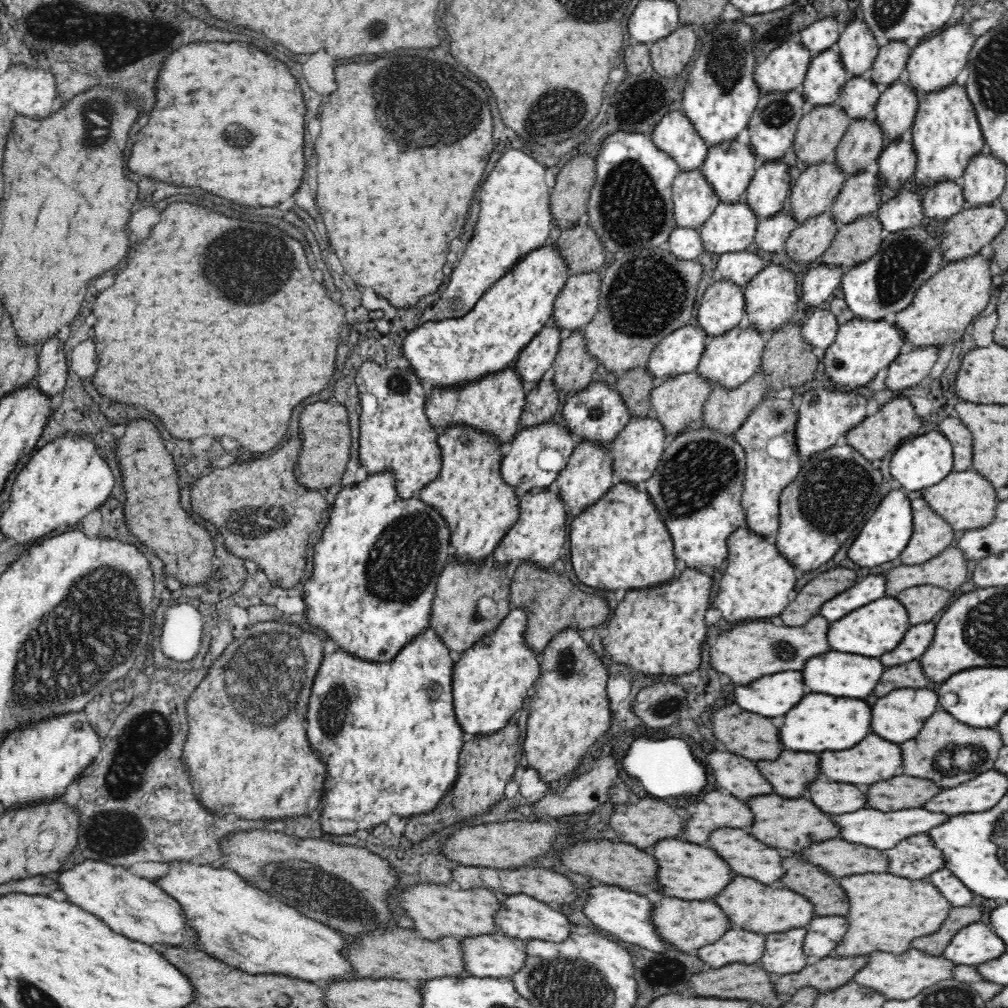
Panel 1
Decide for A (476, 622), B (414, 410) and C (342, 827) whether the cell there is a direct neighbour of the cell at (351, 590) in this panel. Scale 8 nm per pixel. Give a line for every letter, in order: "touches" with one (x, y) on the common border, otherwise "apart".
A: touches (435, 593)
B: touches (393, 482)
C: touches (382, 662)

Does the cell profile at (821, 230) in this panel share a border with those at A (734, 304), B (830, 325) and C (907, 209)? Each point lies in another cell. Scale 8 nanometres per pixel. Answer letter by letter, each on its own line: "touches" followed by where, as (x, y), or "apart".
A: apart
B: apart
C: apart

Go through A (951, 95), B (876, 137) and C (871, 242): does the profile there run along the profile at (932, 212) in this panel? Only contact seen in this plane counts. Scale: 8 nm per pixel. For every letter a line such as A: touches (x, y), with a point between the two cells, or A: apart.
A: touches (942, 182)
B: apart
C: apart

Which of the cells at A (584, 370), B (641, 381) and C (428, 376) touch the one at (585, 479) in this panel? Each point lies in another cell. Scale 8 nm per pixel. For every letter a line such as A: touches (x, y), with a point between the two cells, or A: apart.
A: apart
B: apart
C: apart

